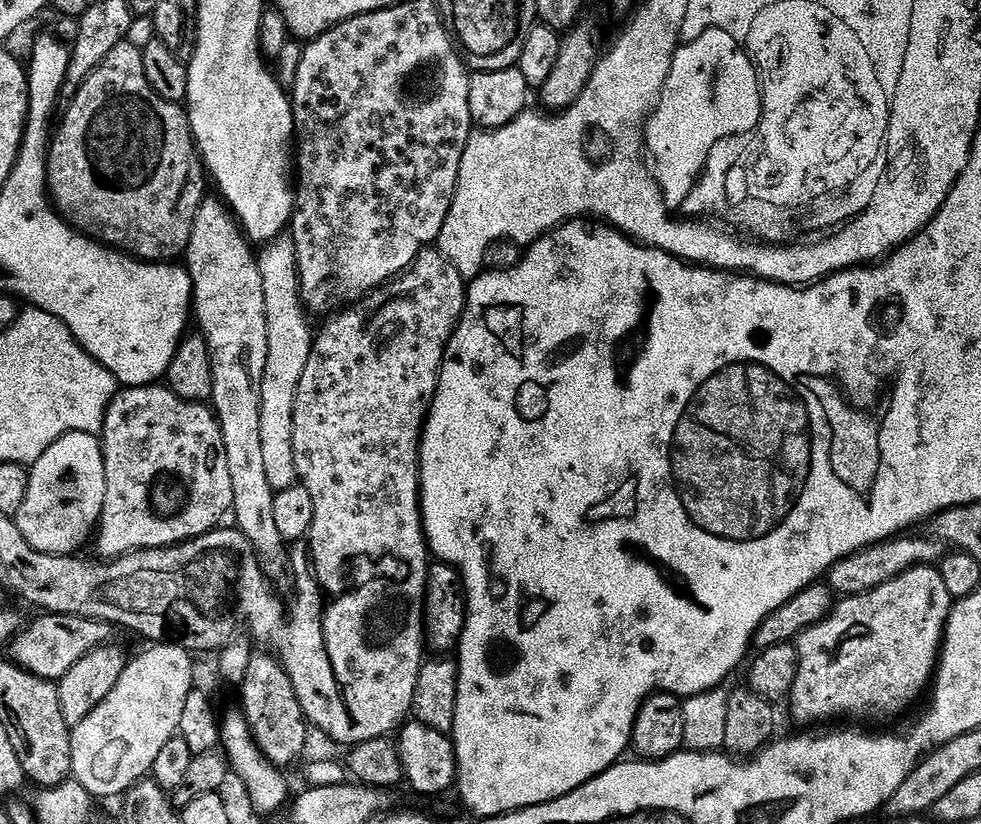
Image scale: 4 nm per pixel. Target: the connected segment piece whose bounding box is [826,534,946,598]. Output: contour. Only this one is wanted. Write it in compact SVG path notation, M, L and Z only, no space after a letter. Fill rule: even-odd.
M901 534L884 540L881 544L871 544L868 548L858 549L848 556L843 556L832 564L826 572L826 583L837 597L857 596L859 592L869 592L872 588L885 584L895 576L900 576L907 568L918 564L935 565L940 557L945 555L944 541L937 540L931 535L912 536Z

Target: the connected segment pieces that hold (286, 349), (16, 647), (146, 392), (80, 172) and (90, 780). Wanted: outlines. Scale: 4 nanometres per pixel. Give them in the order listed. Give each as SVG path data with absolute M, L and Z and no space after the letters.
M281 234L275 240L263 245L264 253L258 256L262 274L262 294L266 298L266 374L262 374L262 410L260 411L260 429L262 430L262 458L266 462L266 478L274 490L289 488L297 483L296 463L294 462L294 402L298 394L298 382L302 382L302 370L310 362L314 328L308 325L309 313L300 299L300 275L298 258L294 250L291 235Z
M57 612L40 614L37 620L23 625L10 645L10 659L19 668L26 669L43 680L59 682L76 662L100 645L113 639L113 625L103 620L87 620L81 616L63 616Z
M163 383L144 384L140 388L125 387L117 391L116 397L108 403L104 415L104 428L98 433L104 450L104 469L106 470L106 498L102 502L102 514L99 525L94 533L95 555L104 560L115 560L118 556L125 556L128 552L142 552L146 548L171 548L173 544L183 544L186 540L193 540L203 532L215 529L220 519L226 517L232 510L234 486L230 482L230 469L226 466L226 446L222 442L222 430L216 420L215 411L207 403L194 400L184 400Z
M125 42L114 46L110 54L88 75L86 82L76 95L71 97L68 113L64 121L58 124L50 141L48 150L48 187L51 203L63 219L67 220L77 232L101 244L109 245L117 250L123 250L138 260L149 262L172 262L185 255L190 234L194 230L194 218L198 214L201 204L206 199L204 180L206 184L206 169L204 161L200 159L200 152L196 148L196 139L192 136L192 127L188 121L188 113L180 104L162 98L152 89L150 82L146 82L146 70L142 66L142 51L135 48L132 42Z
M156 642L148 646L148 650L144 651L142 654L138 655L135 659L132 658L126 665L126 668L122 672L118 682L116 682L114 688L112 688L110 694L104 698L98 707L94 708L92 712L80 721L80 723L75 724L71 727L71 770L73 779L85 786L86 790L92 797L100 800L100 798L116 798L121 797L129 789L133 787L140 779L145 777L146 772L151 771L151 768L159 755L160 751L168 741L177 735L180 729L180 724L182 720L182 713L184 703L186 703L186 697L188 693L194 690L194 660L193 655L188 651L188 649L182 647L180 644L169 644L167 642Z

